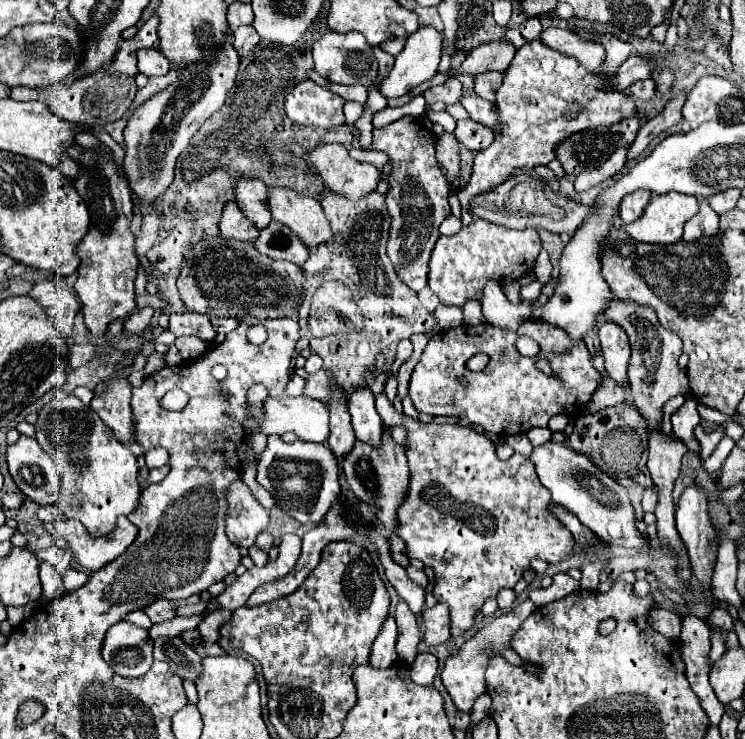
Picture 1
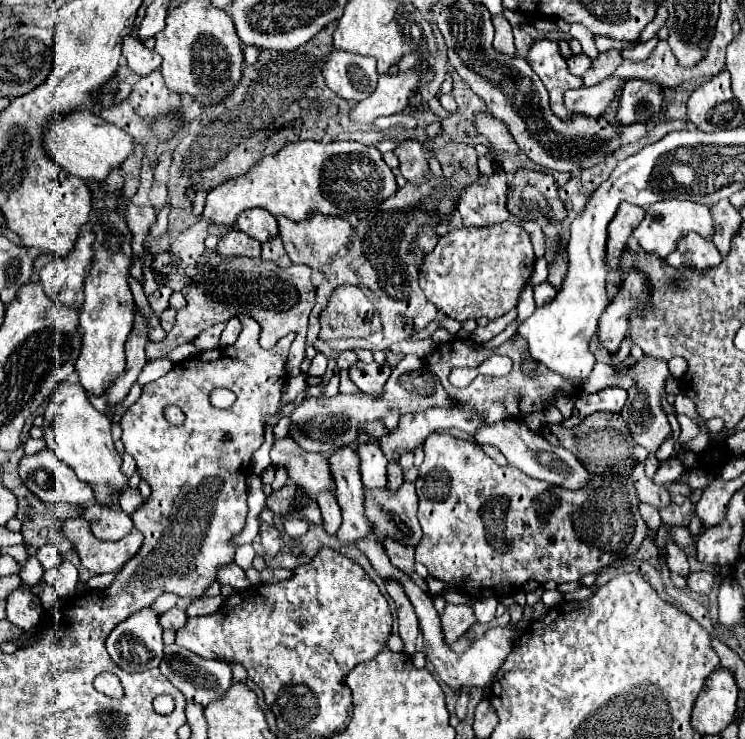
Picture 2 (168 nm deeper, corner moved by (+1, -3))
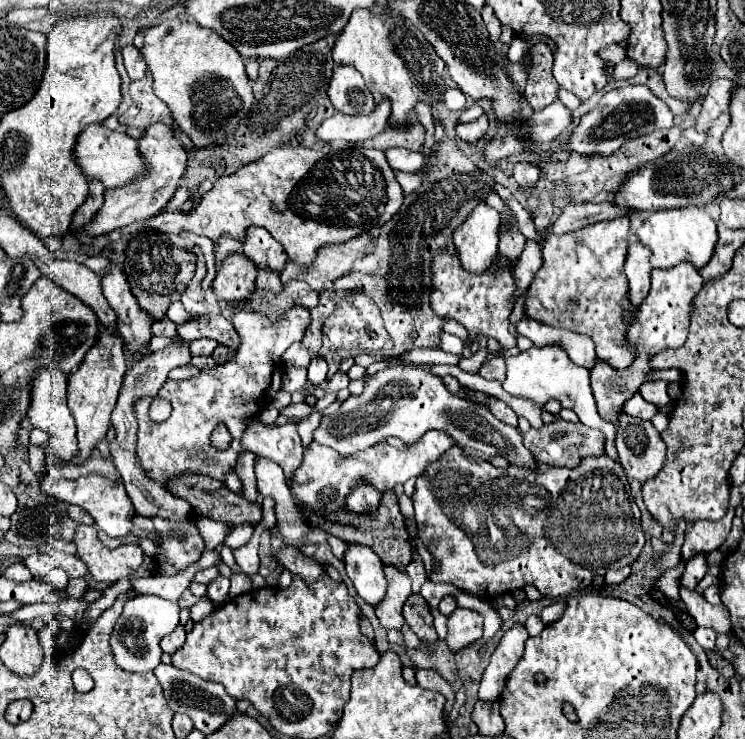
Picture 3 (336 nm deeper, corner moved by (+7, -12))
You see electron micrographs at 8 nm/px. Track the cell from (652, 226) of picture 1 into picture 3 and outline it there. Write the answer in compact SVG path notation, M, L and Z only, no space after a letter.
M687 206L679 210L659 210L645 218L643 226L637 230L637 238L651 250L653 268L673 268L681 260L689 260L695 268L703 268L713 256L713 248L717 244L717 226L701 208Z

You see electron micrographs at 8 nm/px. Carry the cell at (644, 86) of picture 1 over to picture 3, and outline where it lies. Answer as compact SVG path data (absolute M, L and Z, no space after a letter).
M625 86L607 92L597 108L587 112L579 124L573 128L567 150L575 150L581 154L613 154L621 148L621 144L635 140L639 136L651 134L653 130L673 128L673 114L663 100L659 100L647 86Z

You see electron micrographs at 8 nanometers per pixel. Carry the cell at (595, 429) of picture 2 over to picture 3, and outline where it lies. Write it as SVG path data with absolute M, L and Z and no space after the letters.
M557 418L551 424L543 424L541 428L531 428L525 436L523 436L523 444L535 454L535 458L547 466L569 466L575 468L581 460L585 460L587 456L603 456L605 452L605 436L601 430L593 430L581 422L571 424L565 422L561 418Z

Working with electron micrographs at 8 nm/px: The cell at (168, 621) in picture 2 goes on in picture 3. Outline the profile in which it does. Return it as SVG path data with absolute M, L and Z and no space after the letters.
M179 624L169 636L165 636L163 638L163 652L167 652L167 654L173 654L175 650L179 650L181 646L185 644L185 628Z

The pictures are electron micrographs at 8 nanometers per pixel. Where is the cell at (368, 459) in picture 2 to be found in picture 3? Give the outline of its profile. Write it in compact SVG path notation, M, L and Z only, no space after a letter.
M359 480L351 488L351 494L347 496L347 510L371 512L373 508L377 508L379 500L381 500L381 492L377 492L377 488L373 488L373 484L369 484L367 480Z

